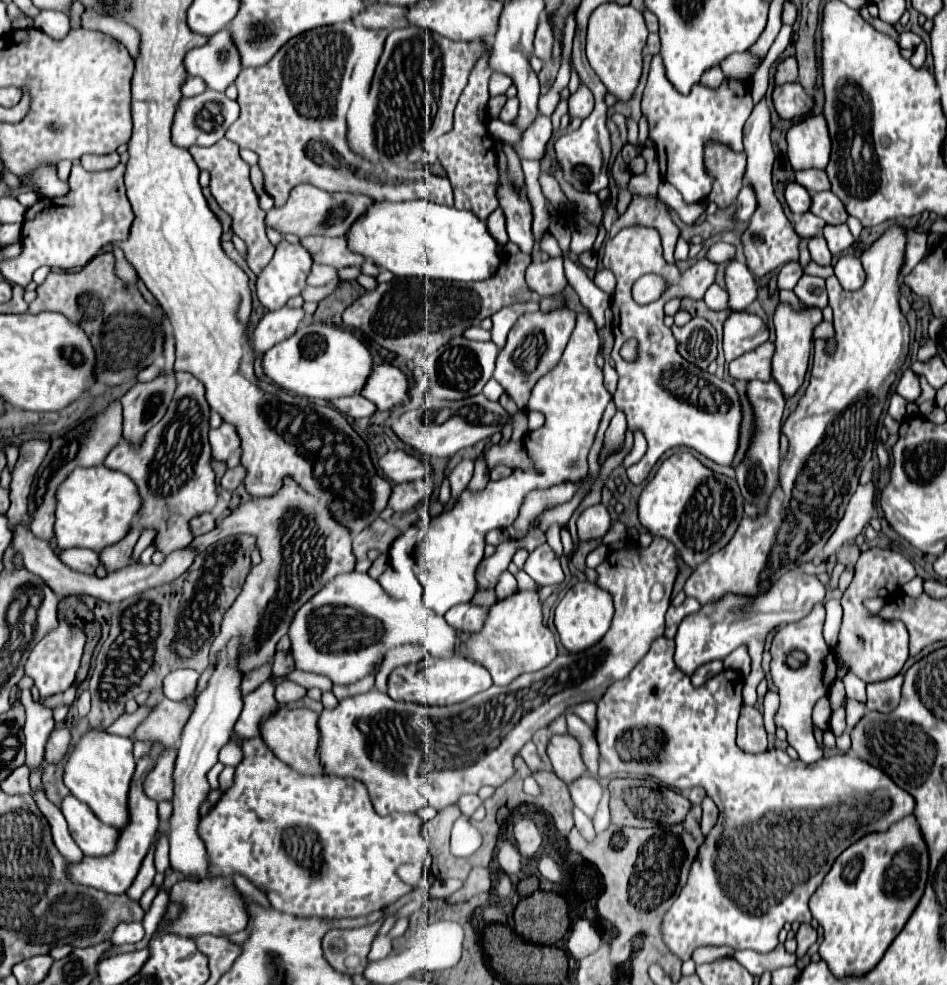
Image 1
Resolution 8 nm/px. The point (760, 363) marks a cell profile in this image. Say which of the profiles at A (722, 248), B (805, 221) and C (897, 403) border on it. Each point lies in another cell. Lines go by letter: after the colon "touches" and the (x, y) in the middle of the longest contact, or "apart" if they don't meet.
A: apart
B: apart
C: apart

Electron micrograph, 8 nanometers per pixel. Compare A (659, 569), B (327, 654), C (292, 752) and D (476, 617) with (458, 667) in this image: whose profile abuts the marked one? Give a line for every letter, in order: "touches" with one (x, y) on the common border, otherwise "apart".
A: touches (438, 705)
B: touches (442, 657)
C: apart
D: apart

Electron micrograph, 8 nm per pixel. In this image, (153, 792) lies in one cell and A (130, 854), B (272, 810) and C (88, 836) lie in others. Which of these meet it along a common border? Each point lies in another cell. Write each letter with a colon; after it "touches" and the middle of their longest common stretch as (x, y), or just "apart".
A: touches (146, 775)
B: apart
C: apart

